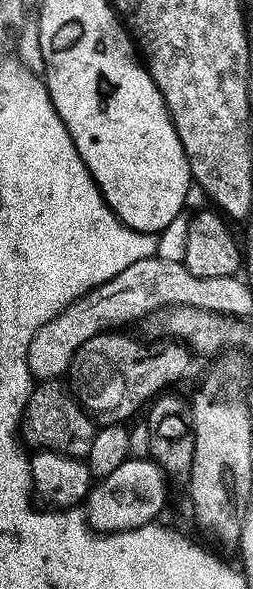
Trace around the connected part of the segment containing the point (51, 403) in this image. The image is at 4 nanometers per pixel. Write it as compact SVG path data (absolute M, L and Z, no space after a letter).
M42 380L30 392L20 427L20 438L27 447L55 450L85 460L92 448L95 429L94 419L83 410L82 405L74 397L71 387L65 381Z

